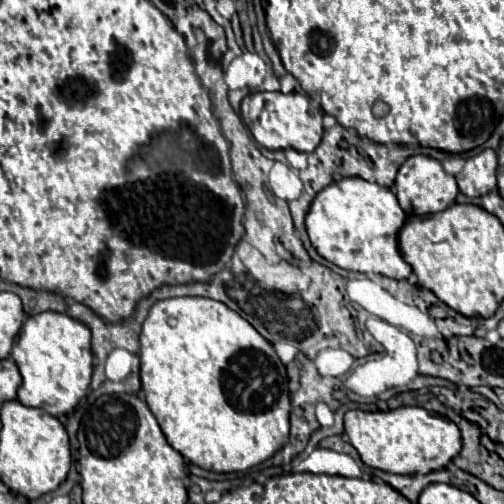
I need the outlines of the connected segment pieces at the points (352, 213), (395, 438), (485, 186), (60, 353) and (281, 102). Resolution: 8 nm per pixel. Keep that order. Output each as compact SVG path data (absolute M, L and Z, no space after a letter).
M344 177L324 187L310 203L304 225L312 247L326 261L358 273L380 273L390 279L406 279L412 267L398 251L398 231L406 221L396 195L382 185L360 177Z
M398 407L394 411L348 411L344 431L364 465L396 475L428 475L446 467L462 449L460 429L422 407Z
M492 149L466 159L464 169L456 175L458 187L466 197L482 197L496 189L496 167L498 159Z
M46 311L28 317L12 347L11 358L24 379L18 401L26 407L38 407L58 417L72 411L88 392L92 377L90 329L64 313Z
M250 93L242 99L240 115L254 139L266 149L296 149L304 153L312 153L324 133L322 127L322 109L310 97L300 93Z

